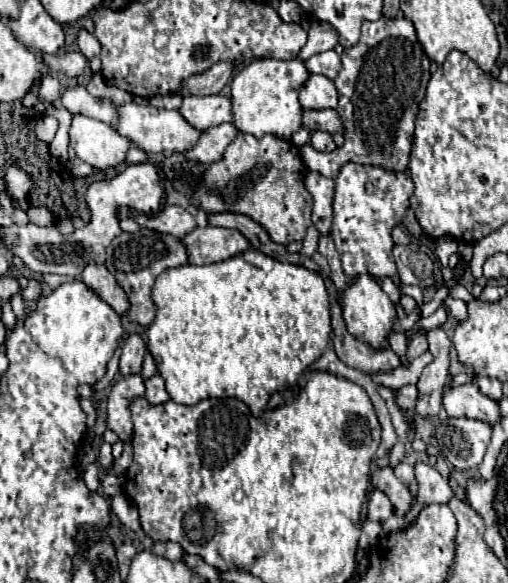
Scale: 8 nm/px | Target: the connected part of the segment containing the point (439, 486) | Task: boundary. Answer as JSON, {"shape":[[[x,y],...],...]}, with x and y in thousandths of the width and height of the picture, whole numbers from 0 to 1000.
{"shape":[[[837,794],[817,798],[817,818],[825,828],[825,846],[821,846],[821,870],[797,887],[797,901],[817,894],[817,883],[825,873],[833,873],[844,863],[880,863],[884,852],[892,849],[880,822],[868,818],[868,811]]]}

